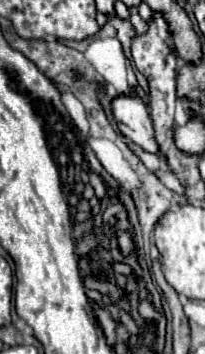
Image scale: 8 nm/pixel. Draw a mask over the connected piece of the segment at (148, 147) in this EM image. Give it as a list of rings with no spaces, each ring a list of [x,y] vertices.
[[[133,90],[129,96],[119,96],[117,100],[113,100],[113,114],[115,114],[119,130],[123,132],[127,140],[135,142],[145,152],[157,154],[163,162],[167,162],[167,156],[161,152],[159,144],[155,144],[155,130],[151,124],[151,114]]]

